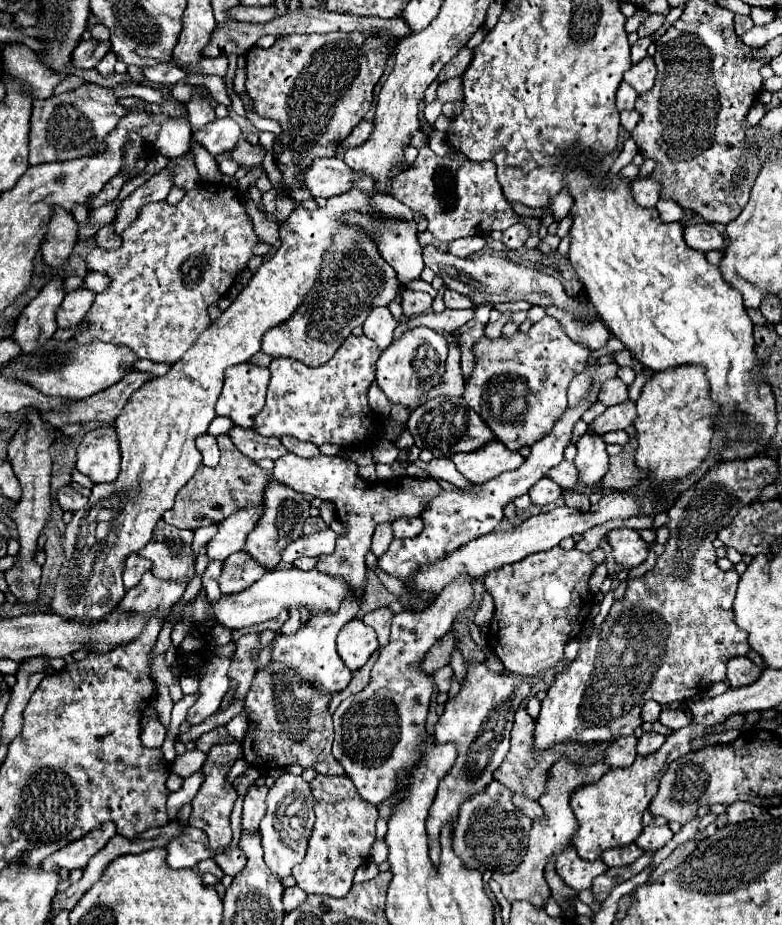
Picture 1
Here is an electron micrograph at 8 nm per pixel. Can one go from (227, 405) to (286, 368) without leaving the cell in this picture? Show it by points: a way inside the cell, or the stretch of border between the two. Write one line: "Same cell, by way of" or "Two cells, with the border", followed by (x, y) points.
Two cells, with the border (254, 428), (255, 417), (258, 416), (258, 414), (263, 410), (263, 407), (266, 405), (266, 394), (270, 383), (269, 368)

